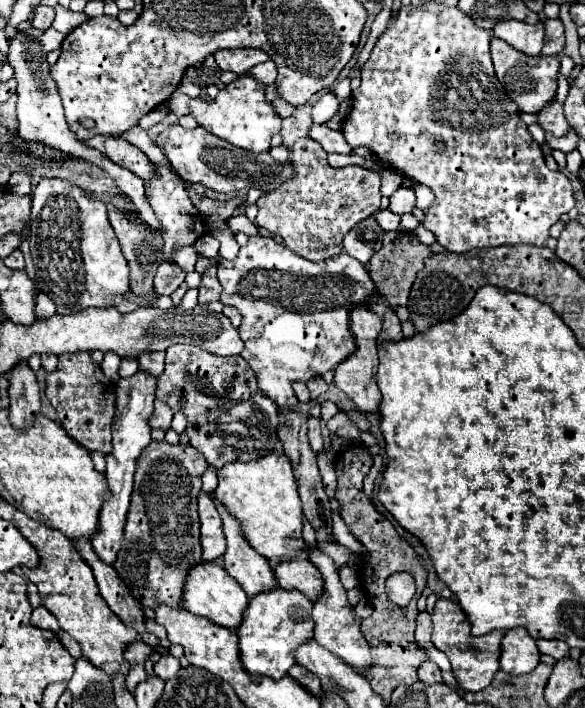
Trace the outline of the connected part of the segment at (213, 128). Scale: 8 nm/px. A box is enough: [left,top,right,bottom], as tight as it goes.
[168,74,282,152]

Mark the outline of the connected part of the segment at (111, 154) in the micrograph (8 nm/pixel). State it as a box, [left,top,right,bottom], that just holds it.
[86,134,156,182]

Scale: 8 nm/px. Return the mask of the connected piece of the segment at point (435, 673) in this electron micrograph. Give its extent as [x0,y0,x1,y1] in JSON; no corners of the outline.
[418,660,442,684]

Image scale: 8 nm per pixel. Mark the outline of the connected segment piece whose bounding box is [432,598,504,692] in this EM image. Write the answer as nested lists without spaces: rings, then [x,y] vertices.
[[[438,598],[434,612],[432,612],[432,622],[434,622],[432,642],[438,650],[442,650],[448,656],[460,688],[464,692],[478,692],[478,690],[486,688],[492,682],[496,670],[500,668],[498,660],[500,660],[500,644],[502,644],[504,632],[494,630],[492,634],[486,634],[480,638],[472,636],[470,620],[466,618],[464,610],[456,602],[446,600],[446,598]]]

